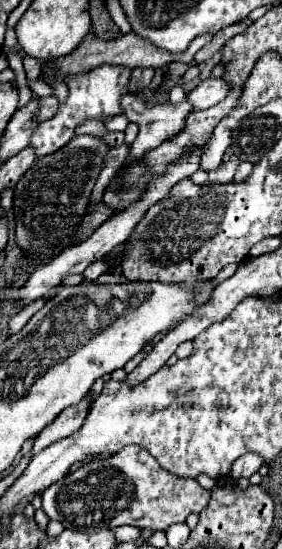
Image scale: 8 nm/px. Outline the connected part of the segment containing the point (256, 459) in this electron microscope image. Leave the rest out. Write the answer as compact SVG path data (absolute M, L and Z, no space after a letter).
M248 452L246 456L242 456L238 462L234 462L234 468L230 470L230 478L236 480L238 476L244 476L244 478L250 478L254 472L260 470L260 466L264 464L262 456L260 454L254 454L254 452Z

